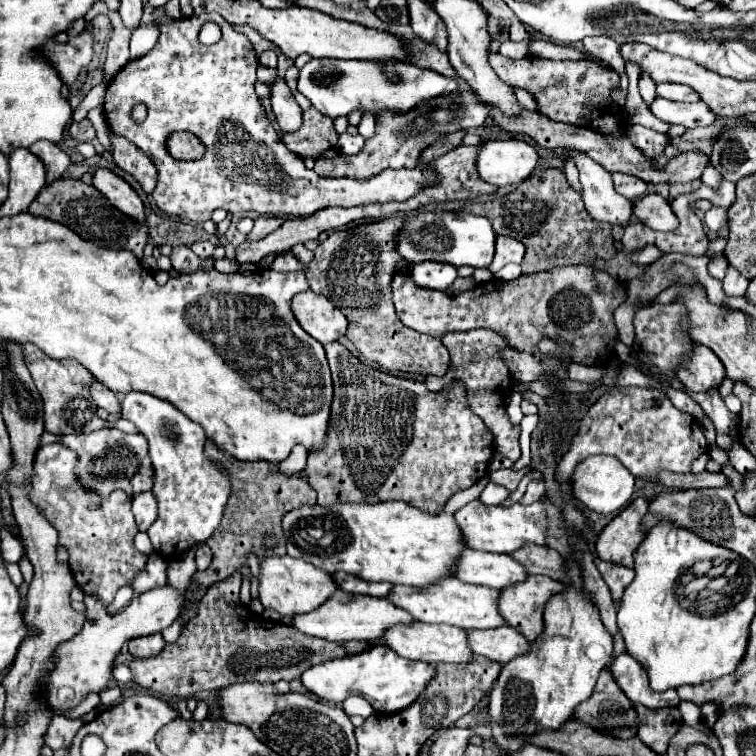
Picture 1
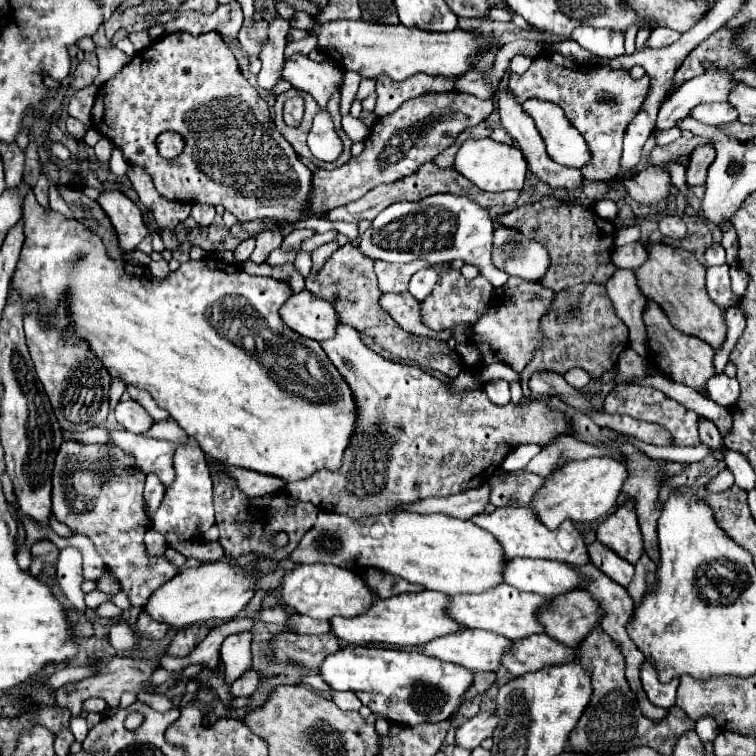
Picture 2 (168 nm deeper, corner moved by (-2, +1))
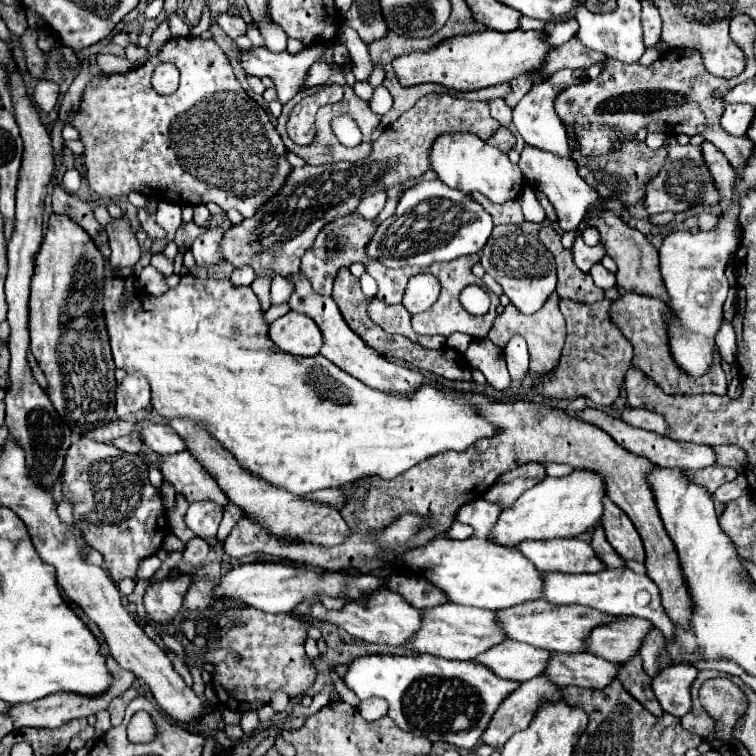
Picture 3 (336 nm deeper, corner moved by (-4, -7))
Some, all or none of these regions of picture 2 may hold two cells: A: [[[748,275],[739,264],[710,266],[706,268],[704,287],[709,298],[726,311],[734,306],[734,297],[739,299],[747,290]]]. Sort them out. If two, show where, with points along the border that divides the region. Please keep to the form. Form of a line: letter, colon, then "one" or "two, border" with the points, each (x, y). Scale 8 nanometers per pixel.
A: two, border (729, 266), (730, 292), (734, 296)

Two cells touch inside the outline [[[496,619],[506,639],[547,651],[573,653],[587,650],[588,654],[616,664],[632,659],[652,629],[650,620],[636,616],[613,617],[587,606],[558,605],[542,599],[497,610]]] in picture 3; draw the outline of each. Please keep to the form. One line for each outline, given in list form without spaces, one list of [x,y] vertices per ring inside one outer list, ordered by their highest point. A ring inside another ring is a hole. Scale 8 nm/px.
[[[538,599],[497,610],[496,619],[506,639],[523,642],[542,650],[573,653],[586,651],[592,628],[600,627],[601,623],[610,623],[614,617],[587,606],[558,605]]]
[[[618,616],[610,623],[592,628],[587,639],[588,654],[604,658],[608,662],[625,663],[638,651],[645,635],[652,629],[650,620],[636,616]]]

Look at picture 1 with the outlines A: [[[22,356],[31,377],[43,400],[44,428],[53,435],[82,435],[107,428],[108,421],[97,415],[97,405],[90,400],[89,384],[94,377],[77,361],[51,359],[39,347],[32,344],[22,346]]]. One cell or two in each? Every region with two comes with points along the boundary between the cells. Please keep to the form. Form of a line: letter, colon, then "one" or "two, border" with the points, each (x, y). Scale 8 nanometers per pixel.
A: one

